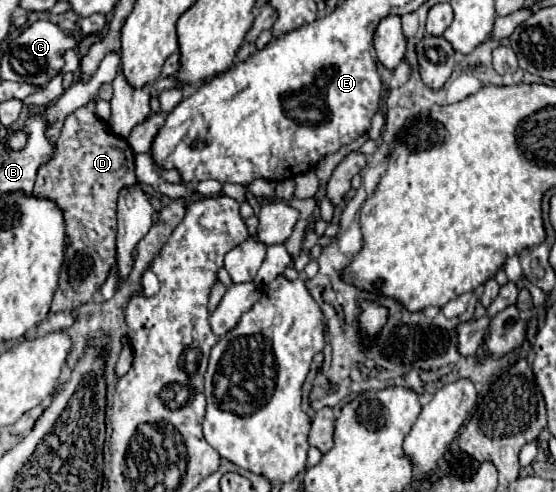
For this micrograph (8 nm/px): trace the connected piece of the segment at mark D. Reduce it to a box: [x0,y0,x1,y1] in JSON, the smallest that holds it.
[33,102,135,312]

